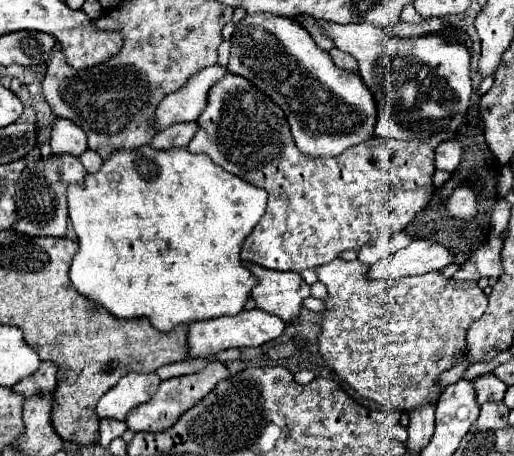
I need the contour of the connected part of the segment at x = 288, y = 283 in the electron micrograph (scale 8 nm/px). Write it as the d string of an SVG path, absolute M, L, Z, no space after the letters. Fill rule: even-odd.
M247 263L247 269L255 275L257 285L251 291L251 299L263 311L281 317L283 321L293 321L299 315L301 303L309 297L309 285L299 273L279 273L273 269L263 269L255 263Z

